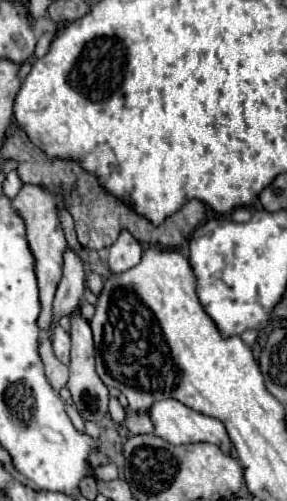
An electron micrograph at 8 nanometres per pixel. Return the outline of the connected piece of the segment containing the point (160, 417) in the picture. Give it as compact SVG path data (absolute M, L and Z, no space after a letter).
M174 398L156 402L150 410L150 418L154 422L154 434L170 444L212 442L224 454L230 454L232 444L224 424L218 418L196 412Z

